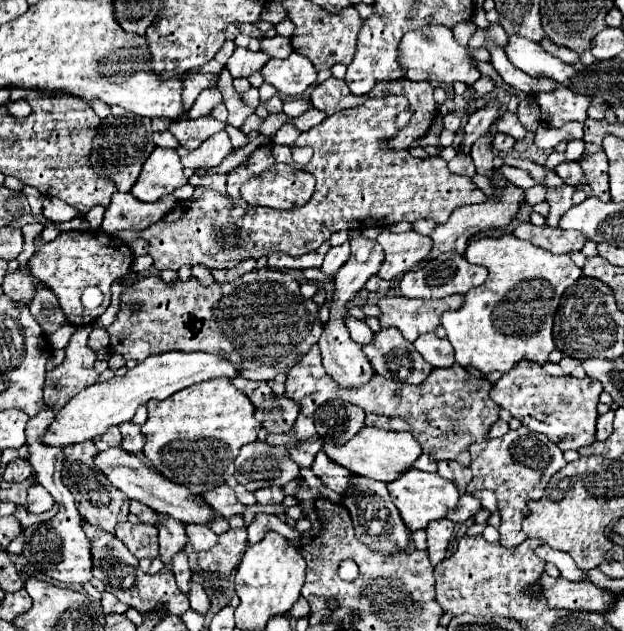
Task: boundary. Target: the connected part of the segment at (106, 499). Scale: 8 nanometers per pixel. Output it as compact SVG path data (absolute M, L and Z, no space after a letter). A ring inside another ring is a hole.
M93 441L89 443L81 443L81 445L71 445L65 447L65 465L63 465L63 483L69 487L69 491L73 491L75 503L81 511L81 515L85 517L87 523L113 533L115 527L119 523L127 521L129 515L129 499L125 499L125 495L121 495L121 491L117 491L117 487L113 487L105 475L101 475L101 471L97 471L97 467L93 467L93 455L97 453L97 447L93 445Z

